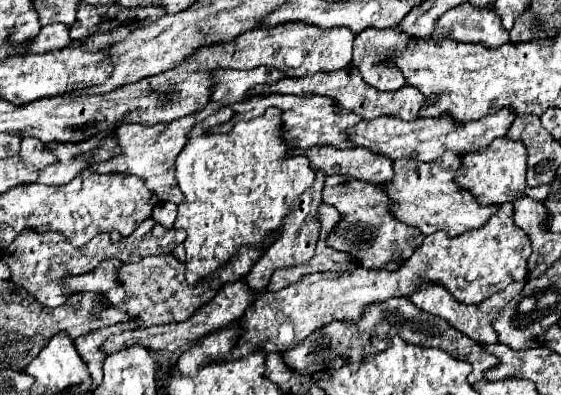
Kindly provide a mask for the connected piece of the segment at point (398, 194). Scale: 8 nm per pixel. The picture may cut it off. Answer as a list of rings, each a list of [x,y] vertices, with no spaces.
[[[445,152],[441,158],[433,162],[395,160],[395,176],[391,182],[385,182],[385,190],[393,202],[395,216],[401,222],[419,228],[425,236],[437,230],[445,230],[449,232],[449,236],[461,236],[463,232],[483,228],[483,224],[487,224],[487,220],[497,212],[499,206],[479,206],[475,196],[455,182],[455,176],[461,170],[461,166],[463,156],[457,152]]]

